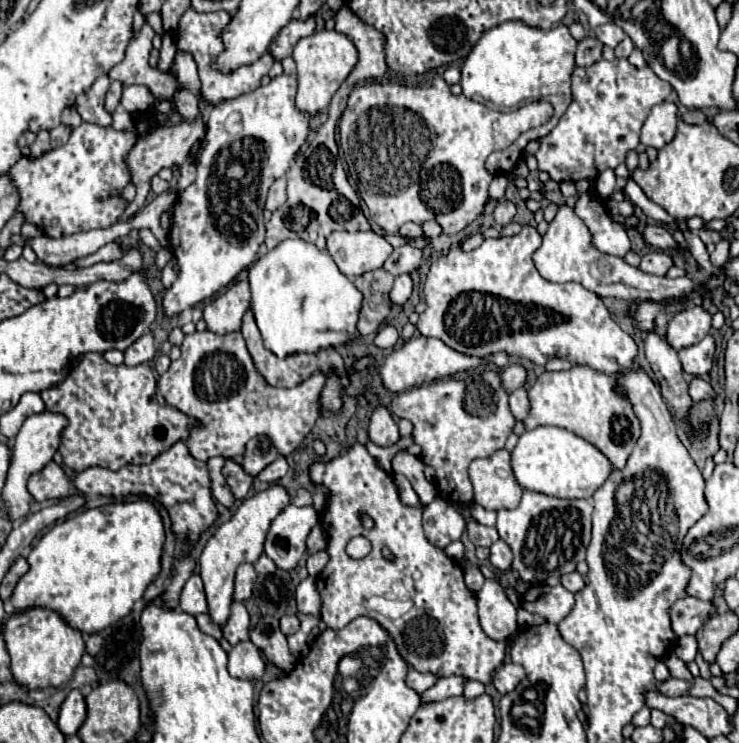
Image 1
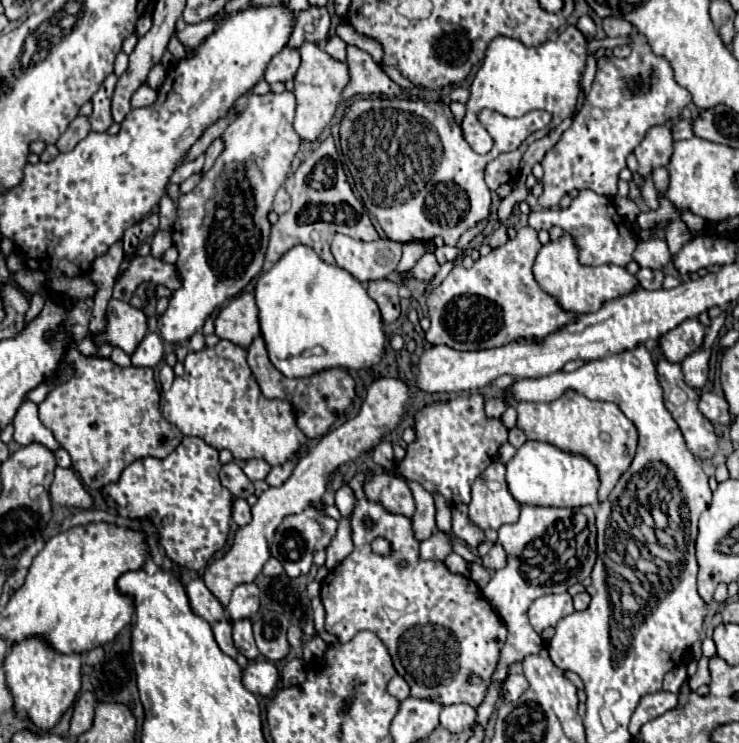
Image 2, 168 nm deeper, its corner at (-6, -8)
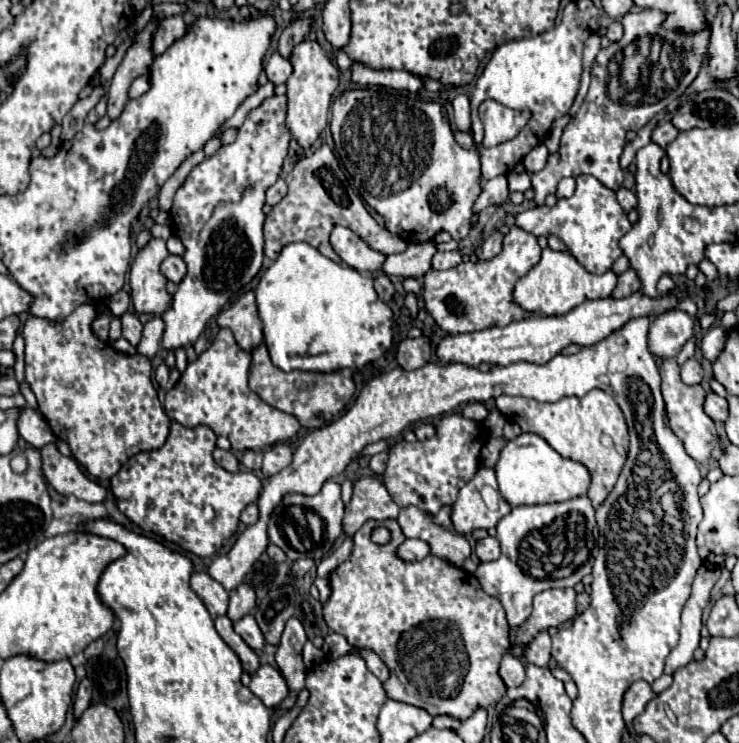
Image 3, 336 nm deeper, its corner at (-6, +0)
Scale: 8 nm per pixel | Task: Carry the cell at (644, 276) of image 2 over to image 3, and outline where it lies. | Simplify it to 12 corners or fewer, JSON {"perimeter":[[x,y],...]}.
{"perimeter":[[630,268],[618,278],[610,296],[624,298],[640,288],[636,272]]}

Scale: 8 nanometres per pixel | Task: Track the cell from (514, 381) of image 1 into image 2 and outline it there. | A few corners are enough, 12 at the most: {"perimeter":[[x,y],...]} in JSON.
{"perimeter":[[506,398],[486,402],[486,416],[500,418],[508,406]]}

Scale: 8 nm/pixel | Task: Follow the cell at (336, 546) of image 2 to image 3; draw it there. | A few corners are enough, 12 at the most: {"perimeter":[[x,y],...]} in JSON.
{"perimeter":[[370,476],[354,484],[344,532],[366,520],[398,518],[386,486]]}

